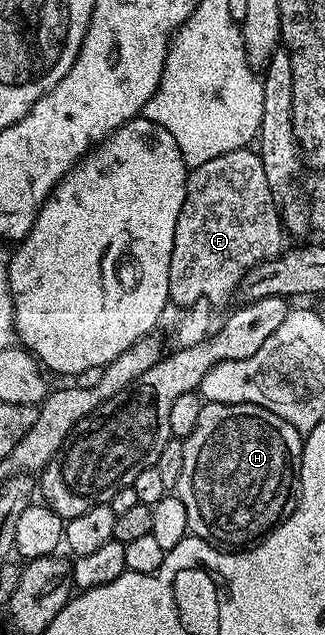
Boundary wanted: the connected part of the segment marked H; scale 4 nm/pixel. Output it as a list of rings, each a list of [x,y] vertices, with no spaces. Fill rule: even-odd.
[[[232,403],[217,410],[203,409],[196,429],[184,442],[187,452],[194,454],[195,451],[202,458],[188,457],[184,461],[176,488],[178,499],[184,501],[184,509],[188,509],[191,536],[218,545],[250,545],[261,540],[283,518],[292,499],[298,466],[302,463],[303,432],[260,405]]]

